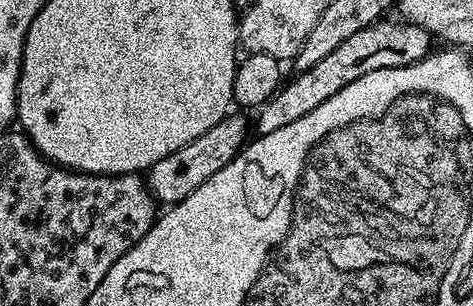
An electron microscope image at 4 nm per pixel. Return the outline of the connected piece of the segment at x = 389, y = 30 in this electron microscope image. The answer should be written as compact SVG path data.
M382 18L377 23L359 30L359 34L351 34L351 38L347 38L347 42L343 42L338 48L331 50L331 54L327 54L327 58L315 62L315 66L311 66L311 70L297 72L290 84L289 81L282 83L281 87L277 89L277 93L267 103L261 105L259 109L261 117L258 118L257 124L255 120L256 131L260 134L271 134L271 130L280 130L282 126L287 126L289 123L303 118L303 114L311 114L311 110L315 110L315 106L323 106L323 102L327 102L327 98L331 98L331 94L339 94L339 90L343 90L343 86L355 82L355 78L363 78L363 74L371 74L371 70L407 66L419 62L424 56L430 55L429 43L431 43L431 37L429 33L415 24L389 19Z

